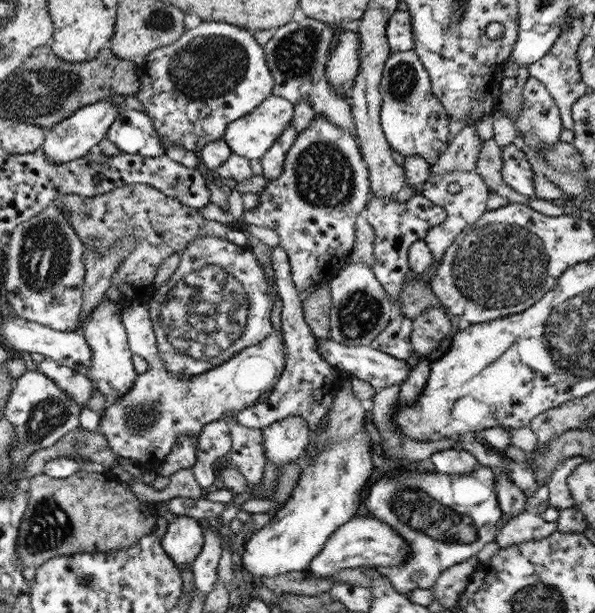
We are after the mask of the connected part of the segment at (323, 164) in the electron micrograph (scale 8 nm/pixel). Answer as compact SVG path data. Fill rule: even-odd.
M316 115L314 120L311 121L311 125L309 125L301 135L298 135L293 146L287 151L281 175L279 175L277 179L268 180L263 191L259 193L258 206L254 210L245 211L244 222L248 225L268 227L279 234L279 246L286 251L290 263L290 275L288 280L295 284L296 290L300 295L307 296L307 293L309 293L308 289L311 286L325 284L328 280L332 279L340 269L342 261L348 259L352 247L354 246L356 236L355 220L360 213L365 212L369 199L370 181L368 180L368 166L364 162L362 153L360 152L360 147L356 141L356 135L349 133L349 131L343 131L341 127L335 127L334 123L331 123L326 117Z

